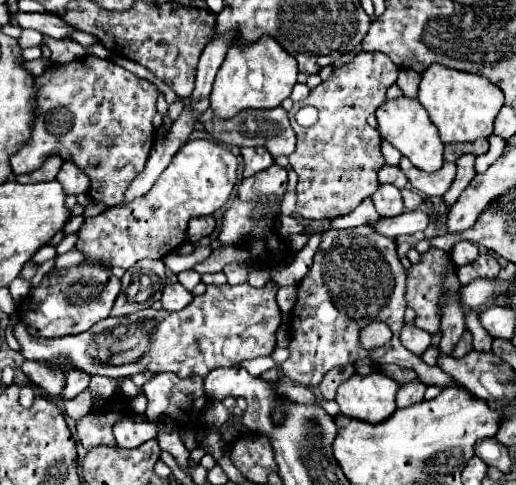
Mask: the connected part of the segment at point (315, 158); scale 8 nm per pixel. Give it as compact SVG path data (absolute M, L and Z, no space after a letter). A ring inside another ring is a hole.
M359 52L351 62L343 64L343 66L335 66L333 76L329 80L321 82L317 88L313 88L307 100L293 104L293 108L289 110L289 118L291 118L293 130L297 134L297 150L289 156L289 164L299 176L297 206L295 206L297 216L309 218L309 220L321 220L321 218L331 220L337 216L351 214L365 198L373 196L373 192L379 188L377 172L379 172L379 168L385 166L385 158L381 154L381 138L379 138L377 130L373 130L369 126L367 118L387 100L385 92L389 86L393 86L397 82L397 74L399 74L399 68L391 62L391 58L387 54ZM303 104L315 106L319 110L319 122L311 128L303 128L303 126L295 124L295 120L293 120L293 116L297 114L297 110Z

